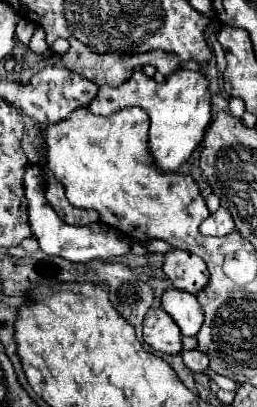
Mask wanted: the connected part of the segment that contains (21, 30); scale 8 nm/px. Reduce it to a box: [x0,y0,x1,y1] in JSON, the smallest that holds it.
[16,18,34,46]

